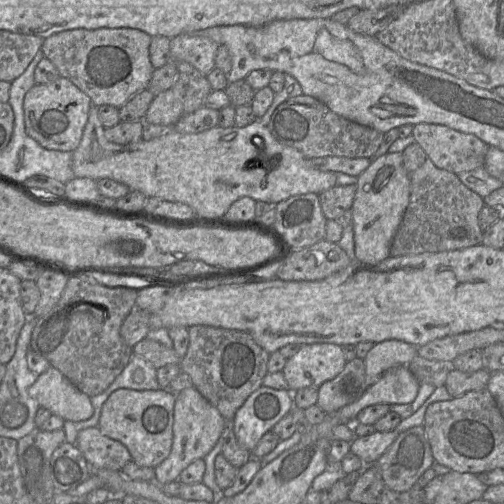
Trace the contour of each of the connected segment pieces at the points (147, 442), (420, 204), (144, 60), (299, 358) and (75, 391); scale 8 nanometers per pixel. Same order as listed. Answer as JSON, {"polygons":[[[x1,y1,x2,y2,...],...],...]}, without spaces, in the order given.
{"polygons":[[[117,389,102,406,98,428,103,435,121,442,137,465,155,468,172,448,175,402,176,395,168,390]],[[416,142,402,152,403,165,410,180,410,201,392,240,390,256,459,250,482,243,479,213,484,199,465,186,457,174,436,167]],[[133,28,71,29,55,33,44,39,41,51,57,68,61,77,69,79,91,99,95,106,123,106,133,95,148,89,154,67,150,61,149,47,152,36]],[[303,344,287,359,282,373,289,385,289,391,294,393,307,387,318,389,324,382,336,377,346,363,338,344]],[[52,366,38,376,28,393,40,407,64,421,85,421,93,415,90,397]]]}

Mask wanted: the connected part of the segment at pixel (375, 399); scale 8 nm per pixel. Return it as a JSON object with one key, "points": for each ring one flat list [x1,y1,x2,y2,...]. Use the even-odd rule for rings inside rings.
{"points":[[396,366,385,372,375,383,368,386,358,400,340,408,337,411,339,423,352,424,358,413,370,405,410,403,416,398,419,386,420,382,408,366]]}

